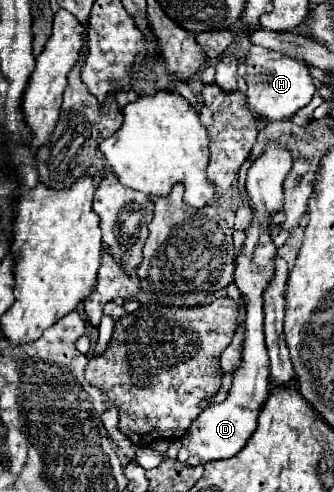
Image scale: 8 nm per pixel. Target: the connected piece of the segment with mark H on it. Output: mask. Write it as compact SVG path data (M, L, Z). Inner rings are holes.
M253 45L249 55L245 57L245 63L247 63L247 75L245 75L247 105L249 105L249 111L255 117L263 119L265 123L291 119L299 109L309 105L309 101L313 99L315 85L311 81L305 61Z

